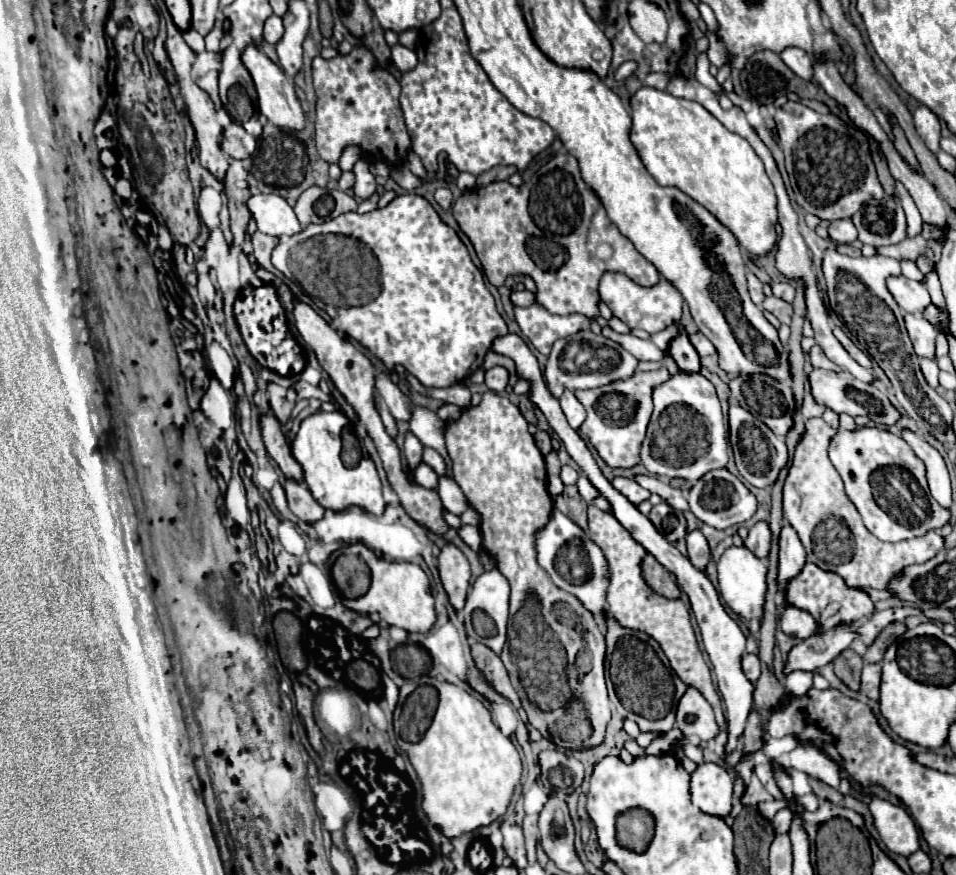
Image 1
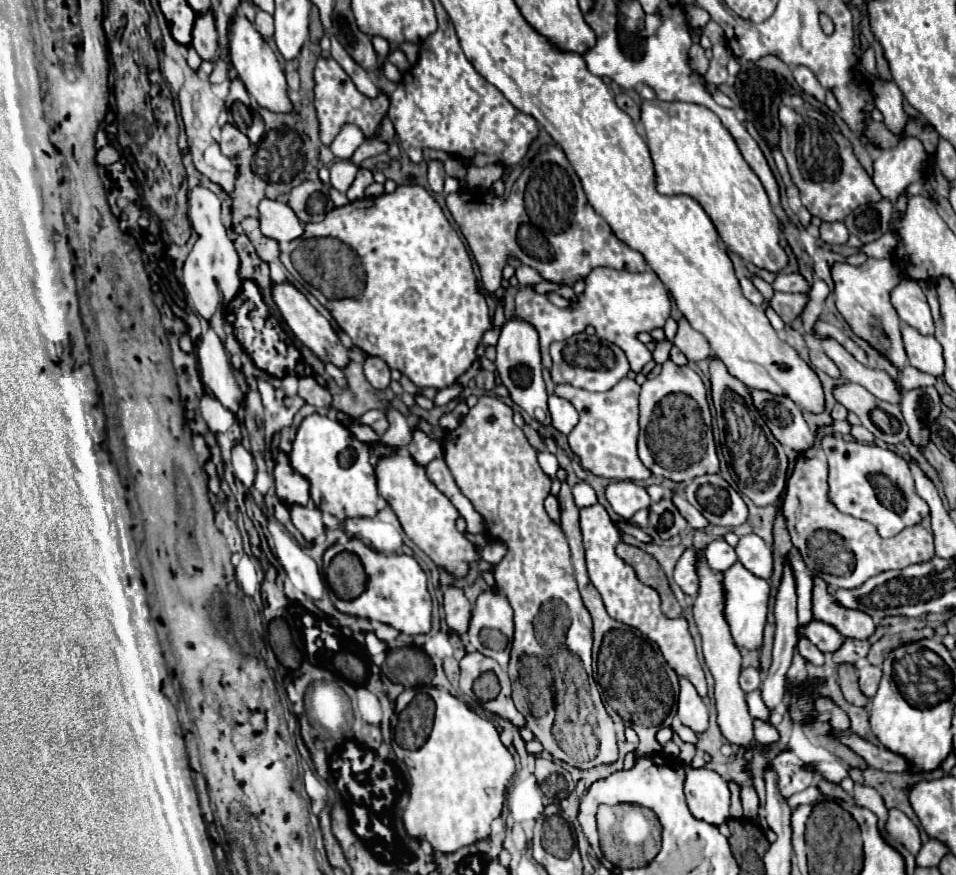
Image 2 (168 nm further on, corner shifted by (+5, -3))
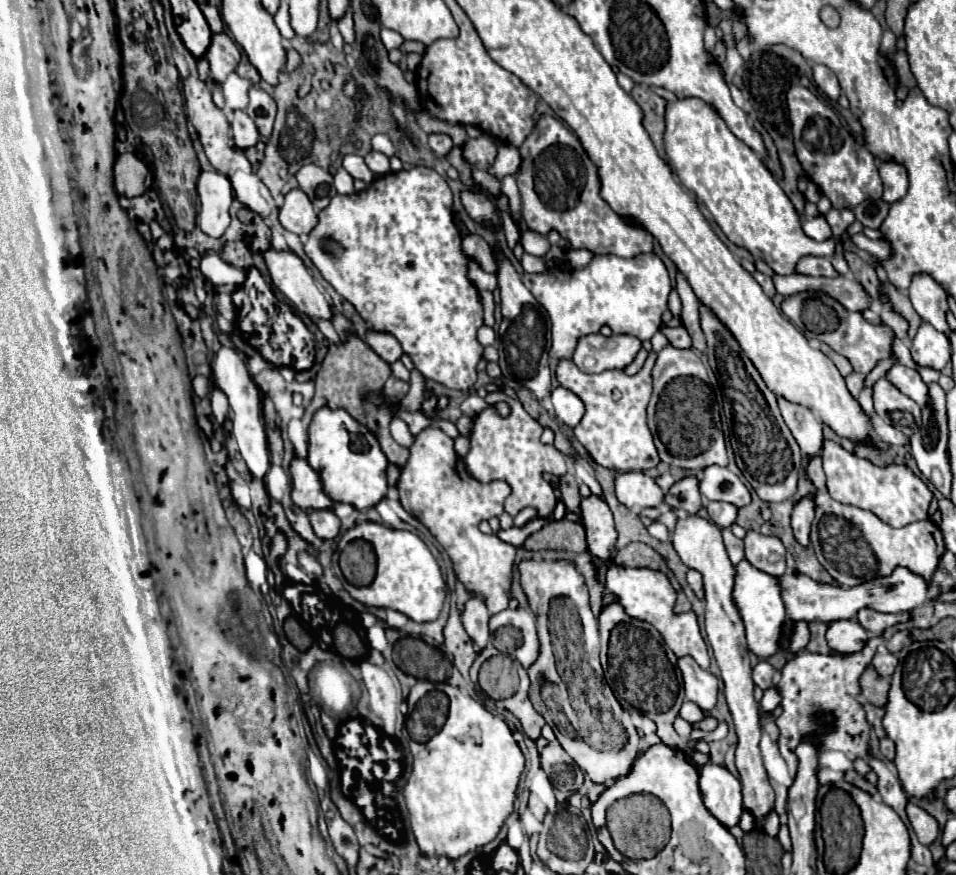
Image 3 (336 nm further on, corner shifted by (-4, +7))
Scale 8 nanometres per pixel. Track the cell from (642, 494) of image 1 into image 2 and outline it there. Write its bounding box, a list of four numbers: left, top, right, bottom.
[606,481,650,519]

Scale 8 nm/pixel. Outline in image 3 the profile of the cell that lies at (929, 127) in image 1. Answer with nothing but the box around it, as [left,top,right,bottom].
[879,161,909,203]

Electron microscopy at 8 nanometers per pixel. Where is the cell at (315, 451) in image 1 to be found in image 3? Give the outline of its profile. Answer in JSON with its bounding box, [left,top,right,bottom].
[309,407,387,511]

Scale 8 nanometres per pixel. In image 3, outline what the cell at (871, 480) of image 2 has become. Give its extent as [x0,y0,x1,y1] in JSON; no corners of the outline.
[821,441,933,527]

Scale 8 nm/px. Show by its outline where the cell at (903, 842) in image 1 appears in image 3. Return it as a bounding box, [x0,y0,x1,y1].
[907,803,939,845]

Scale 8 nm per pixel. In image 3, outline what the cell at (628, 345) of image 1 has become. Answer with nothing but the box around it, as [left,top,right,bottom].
[523,253,671,359]

